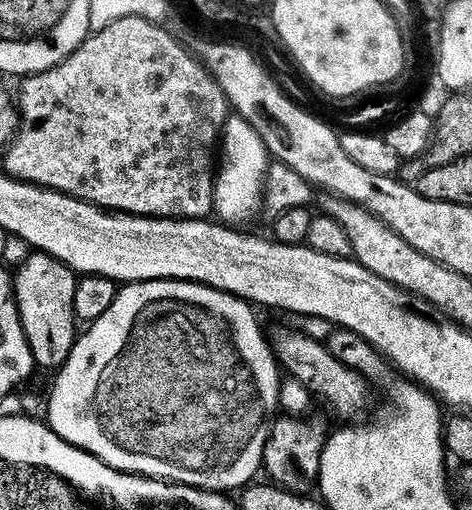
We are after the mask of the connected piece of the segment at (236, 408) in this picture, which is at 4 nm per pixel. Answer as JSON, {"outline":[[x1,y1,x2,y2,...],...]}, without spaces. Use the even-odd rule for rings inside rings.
{"outline":[[149,279,143,283,127,283,123,284,113,298,112,304,100,315,98,319,94,319,89,326,85,328,86,332,79,334,75,338,72,349,68,353,68,357,64,361,64,365,59,367,53,376,54,388,50,391,50,404,46,407,45,422,50,424,51,429,64,441,68,441,72,446,84,449,88,453,92,453,97,459,102,459,110,467,115,467,117,471,129,471,146,476,147,479,169,479,171,483,183,483,189,487,199,487,205,491,221,491,223,493,233,492,233,487,242,489,247,486,255,478,254,474,259,474,262,467,262,455,264,445,267,443,267,437,270,435,271,425,277,418,279,412,278,405,278,385,280,382,280,364,274,358,274,353,270,349,267,336,264,331,258,328,258,323,254,320,251,304,245,299,239,299,237,295,230,295,227,291,218,291,215,287,206,287,202,283,194,283,185,279]]}

